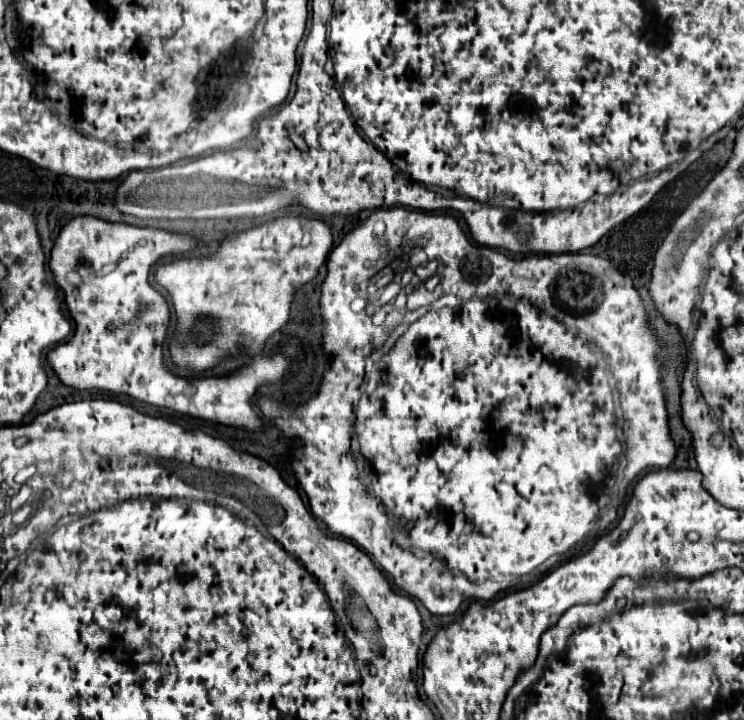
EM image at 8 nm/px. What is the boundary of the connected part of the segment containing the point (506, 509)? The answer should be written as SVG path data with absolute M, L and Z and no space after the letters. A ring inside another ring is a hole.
M392 207L392 208L390 208L390 209L377 209L377 210L375 210L375 213L373 213L373 215L371 215L371 217L369 217L369 219L367 219L367 221L365 221L365 223L363 223L363 225L359 225L359 227L357 227L357 229L353 229L353 231L351 231L351 233L349 233L349 235L345 235L345 239L343 239L343 241L341 241L341 243L339 243L339 245L337 245L337 247L335 247L335 249L333 249L333 251L331 251L331 255L329 255L329 265L327 265L327 277L325 277L325 281L323 281L323 287L321 287L321 313L323 313L323 319L325 319L325 325L327 325L327 327L325 327L325 331L323 331L323 347L325 347L325 351L327 351L327 353L329 353L329 355L333 355L333 363L331 363L331 367L329 367L329 369L327 369L327 371L325 371L325 375L323 375L323 383L321 383L321 389L319 389L319 393L317 393L317 395L315 395L315 397L313 397L313 399L311 399L311 401L307 401L307 403L305 403L305 405L301 405L301 407L297 407L297 409L291 409L291 407L285 407L285 405L281 405L281 403L277 403L277 401L271 401L271 399L265 399L265 401L261 401L261 411L263 411L263 415L265 415L265 417L267 417L267 419L271 419L271 421L273 421L273 423L275 423L275 425L277 425L277 427L279 427L279 429L281 429L281 431L283 431L283 433L285 433L285 435L287 435L287 437L295 437L295 435L297 435L297 437L299 437L299 439L301 439L301 441L303 441L303 445L301 445L301 449L299 449L299 451L297 451L297 455L295 455L295 457L293 457L293 463L291 463L291 465L293 465L293 471L295 471L295 475L297 475L297 481L299 481L299 483L301 483L301 487L303 487L303 489L305 489L305 493L307 493L307 497L309 497L309 505L311 505L311 511L313 511L313 515L315 515L315 517L317 517L317 519L321 519L321 521L323 521L323 523L325 523L325 525L327 525L327 529L329 529L329 531L331 531L331 533L335 533L335 535L341 535L341 537L345 537L345 539L349 539L349 541L353 541L353 543L355 543L355 545L357 545L357 547L361 547L361 549L363 549L363 551L367 551L367 555L371 555L371 559L373 559L373 561L375 561L375 563L377 563L377 565L379 565L379 567L381 567L381 569L383 569L383 571L385 571L385 573L387 573L387 575L389 575L389 577L391 577L391 579L393 579L393 583L395 583L395 585L397 585L397 587L399 587L399 589L403 589L403 591L405 591L405 593L407 593L407 595L409 595L409 597L415 597L415 599L419 599L419 601L421 601L421 603L423 603L423 605L425 605L425 607L427 607L427 609L429 609L429 611L431 611L431 613L435 613L435 615L449 615L449 613L455 613L455 611L459 611L459 609L461 609L461 607L463 607L463 605L465 605L465 603L469 603L469 593L465 593L465 589L457 589L457 575L455 575L455 573L453 573L453 571L459 571L459 573L461 573L461 575L463 575L463 583L467 583L467 581L471 581L471 583L475 583L475 585L481 585L481 583L485 583L485 581L487 581L487 579L493 579L493 577L497 577L497 575L513 575L513 577L521 577L521 575L525 575L525 573L531 573L531 571L533 571L533 569L535 569L535 567L539 567L539 565L541 565L541 563L545 563L545 561L547 561L547 559L549 559L549 557L553 557L553 555L563 555L563 553L567 553L567 551L569 551L569 549L571 549L571 547L575 547L575 545L577 545L577 543L579 543L579 541L581 541L581 539L583 539L583 537L585 537L585 535L591 535L591 533L593 533L593 531L595 531L595 529L597 529L597 521L599 521L599 519L601 519L601 515L603 515L603 511L604 511L604 510L606 510L606 509L607 509L607 507L609 507L609 495L601 495L601 493L599 493L599 491L597 491L597 487L601 487L601 483L603 483L603 479L605 479L605 477L607 477L607 481L609 481L609 487L611 487L611 489L613 489L613 491L611 491L611 495L613 495L613 501L615 501L615 503L619 503L619 505L621 505L621 504L622 504L622 503L623 503L623 502L624 502L624 501L622 501L622 500L623 500L623 499L624 499L624 498L625 498L625 497L626 497L626 495L627 495L627 493L626 493L626 492L627 492L627 489L628 489L628 487L627 487L627 488L626 488L626 487L625 487L625 484L624 484L624 478L625 478L625 477L635 477L635 475L637 475L637 473L639 473L639 471L641 471L641 469L647 469L647 467L669 467L669 465L671 465L671 461L673 461L673 457L675 457L675 445L673 445L673 441L671 441L671 435L669 435L669 425L667 425L667 409L665 409L665 399L663 399L663 389L661 389L661 373L659 373L659 367L661 367L661 365L659 365L659 353L661 353L661 343L659 343L659 341L657 341L657 339L655 339L655 337L653 337L653 333L651 333L651 329L649 329L649 327L647 327L647 315L645 315L645 309L643 309L643 305L641 305L641 299L639 299L639 293L637 293L637 291L635 291L635 287L633 287L633 281L631 281L631 279L629 279L629 277L627 277L627 275L623 275L623 273L621 273L621 271L617 271L617 269L615 269L615 267L611 267L611 265L609 265L609 263L607 263L607 261L605 261L605 259L601 259L601 257L597 257L597 255L581 255L581 253L573 253L573 255L531 255L531 257L525 257L525 259L519 259L519 261L515 261L515 259L511 259L511 257L507 257L507 255L503 255L503 253L499 253L499 251L495 251L495 249L491 249L491 247L483 247L483 245L477 245L477 243L471 243L471 241L469 241L469 239L467 239L467 235L465 235L465 233L463 233L463 229L461 229L461 227L459 227L459 223L457 223L457 221L455 221L455 219L453 219L453 217L449 217L449 215L433 215L433 213L423 213L423 211L417 211L417 210L409 210L409 209L405 209L405 207ZM413 247L421 247L421 249L425 249L425 253L427 253L427 255L429 255L429 259L433 259L433 261L437 261L437 275L439 275L439 277L441 277L441 287L443 287L443 291L445 291L445 293L455 293L455 295L459 295L459 297L461 297L461 299L465 299L465 297L473 297L473 293L477 293L477 297L487 297L487 295L489 295L489 293L513 293L513 297L511 297L511 295L495 295L495 297L487 297L487 299L485 299L485 305L483 305L483 301L481 301L481 299L477 299L477 297L475 297L475 299L469 299L469 301L465 301L465 303L461 303L461 305L459 305L459 307L455 307L455 309L451 309L451 307L445 307L445 309L441 309L441 311L433 311L433 309L431 309L431 311L429 311L429 313L427 313L427 315L423 315L423 317L421 317L421 319L419 319L419 321L415 321L415 323L413 323L413 325L411 325L411 327L409 327L409 329L407 329L407 333L403 333L403 335L401 335L401 337L399 337L399 339L397 339L397 341L395 341L395 345L393 345L393 347L391 347L391 351L389 351L389 353L387 353L387 355L383 355L383 361L381 361L381 363L379 363L379 365L375 365L375 369L373 369L373 373L371 373L371 375L369 375L369 377L367 377L367 379L365 379L365 389L363 389L363 395L361 395L361 399L359 399L359 403L357 403L357 421L355 421L355 413L353 413L353 403L355 403L355 399L357 399L357 397L359 397L359 387L361 387L361 383L363 383L363 377L365 377L365 363L361 363L361 361L365 361L365 359L367 359L367 357L369 357L369 355L371 355L371 353L373 353L373 351L375 351L375 349L377 349L377 347L378 347L378 348L379 348L379 347L381 347L381 346L382 346L382 345L383 345L383 344L384 344L384 343L385 343L385 341L386 341L386 340L387 340L387 338L388 338L388 337L385 337L385 325L382 325L382 326L381 326L381 327L377 327L377 326L376 326L376 325L373 325L373 323L371 323L371 317L369 317L369 315L367 315L367 313L365 313L365 311L361 311L361 313L353 313L353 311L351 311L351 301L353 301L353 299L355 299L355 297L357 297L357 295L359 295L359 283L361 283L361 275L375 275L375 273L377 273L377 271L379 271L379 265L385 265L385 259L395 259L395 257L397 257L397 255L395 255L395 251L405 251L405 249L413 249ZM581 283L585 283L585 299L581 299ZM565 325L571 325L571 327L575 327L575 329L579 329L579 331L581 331L581 333L585 333L585 335L587 335L587 339L589 339L589 341L591 341L591 343L593 343L593 345L591 345L591 343L585 343L585 341L583 341L583 339L581 339L581 341L577 341L577 335L575 335L575 333L573 333L573 331L569 331L569 329L567 329L567 327L565 327ZM595 345L597 345L597 347L599 347L599 349L601 349L601 353L603 353L603 355L605 355L605 357L607 357L607 365L609 365L609 371L607 371L607 367L605 367L605 363L603 363L603 359L601 359L601 353L599 353L599 351L597 351L597 347L595 347ZM623 417L625 417L625 419L627 419L627 421L629 421L629 425L631 425L631 429L623 429L623 427L624 427L624 425L627 425L627 424L625 424L625 421L624 421L624 418L623 418ZM354 424L355 424L355 433L357 433L357 437L359 437L359 441L361 441L361 455L363 455L363 457L365 457L365 459L367 459L367 463L369 463L369 467L371 467L371 473L373 473L373 475L375 475L375 477L371 477L371 485L369 485L369 487L371 487L371 489L369 489L369 491L371 491L371 493L373 493L373 495L375 495L375 497L373 497L373 495L371 495L371 493L369 493L369 491L367 491L367 487L365 487L365 485L363 485L363 483L361 483L361 481L359 481L359 469L357 469L357 465L355 465L355 459L353 459L353 455L351 455L351 440L352 440L352 437L353 437L353 435L354 435ZM619 465L621 465L621 475L615 475L615 477L613 477L613 475L611 475L611 473L615 473L615 471L617 471L617 469L619 469ZM385 513L387 513L387 517L389 517L389 519L391 519L391 523L397 523L397 527L399 527L399 531L401 531L401 533L405 533L405 535L407 535L407 541L403 541L403 547L405 547L405 549L411 549L411 551L413 551L413 553L411 553L411 551L409 551L409 553L403 553L403 551L401 551L401 545L397 545L397 543L395 543L395 535L393 535L393 529L391 529L391 525L389 525L389 519L387 519L387 521L385 521ZM437 549L439 549L439 551L441 551L441 549L443 549L443 551L445 551L445 557L443 557L443 559L447 559L447 567L449 567L449 569L445 569L445 561L443 561L443 559L441 559L441 557L439 557L439 551L437 551Z

